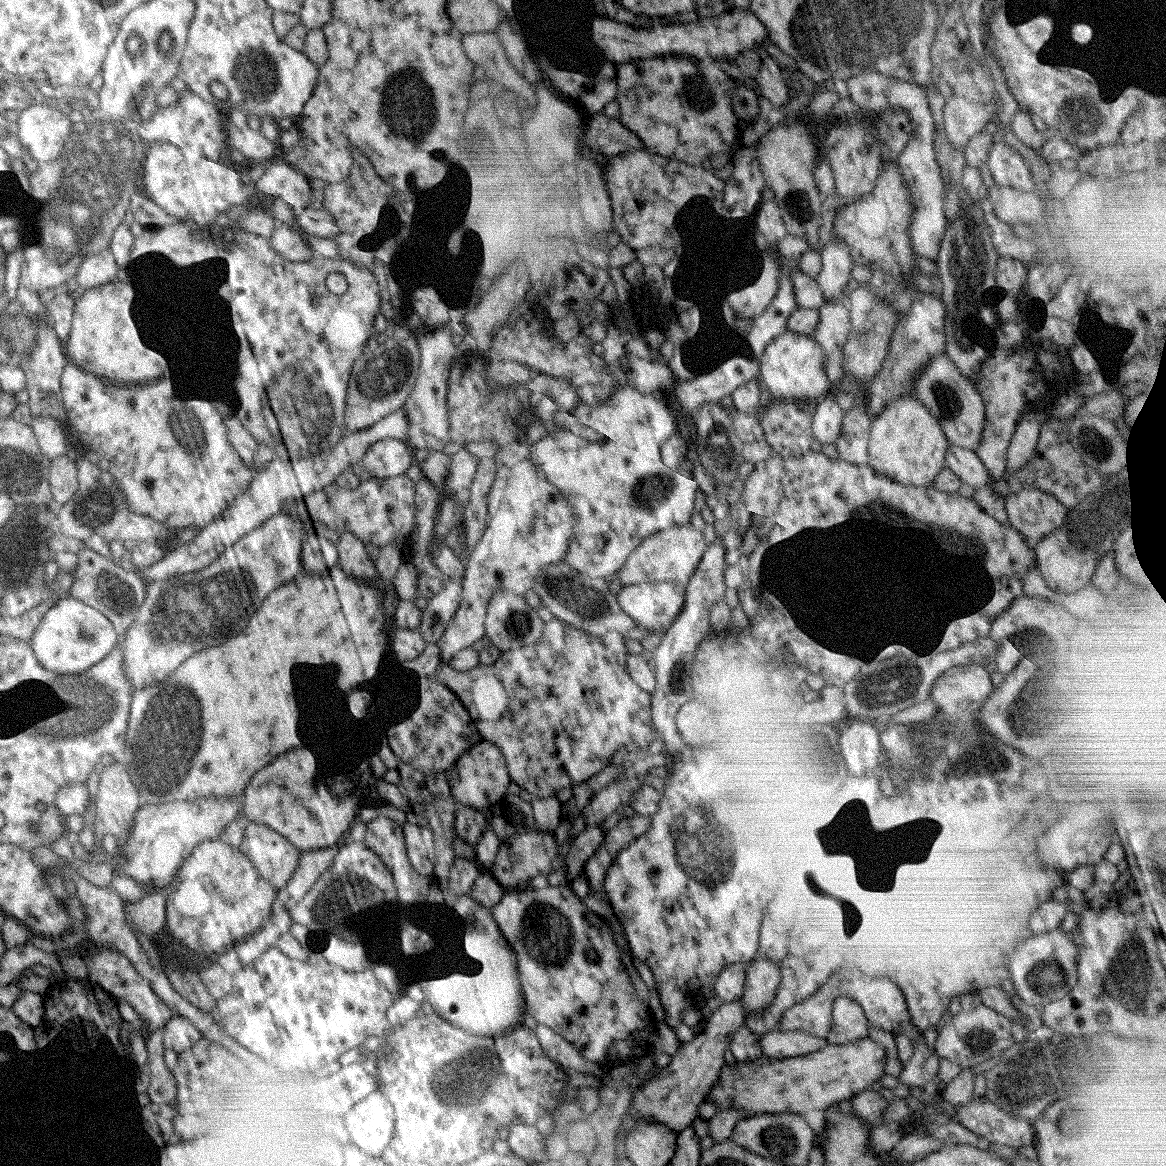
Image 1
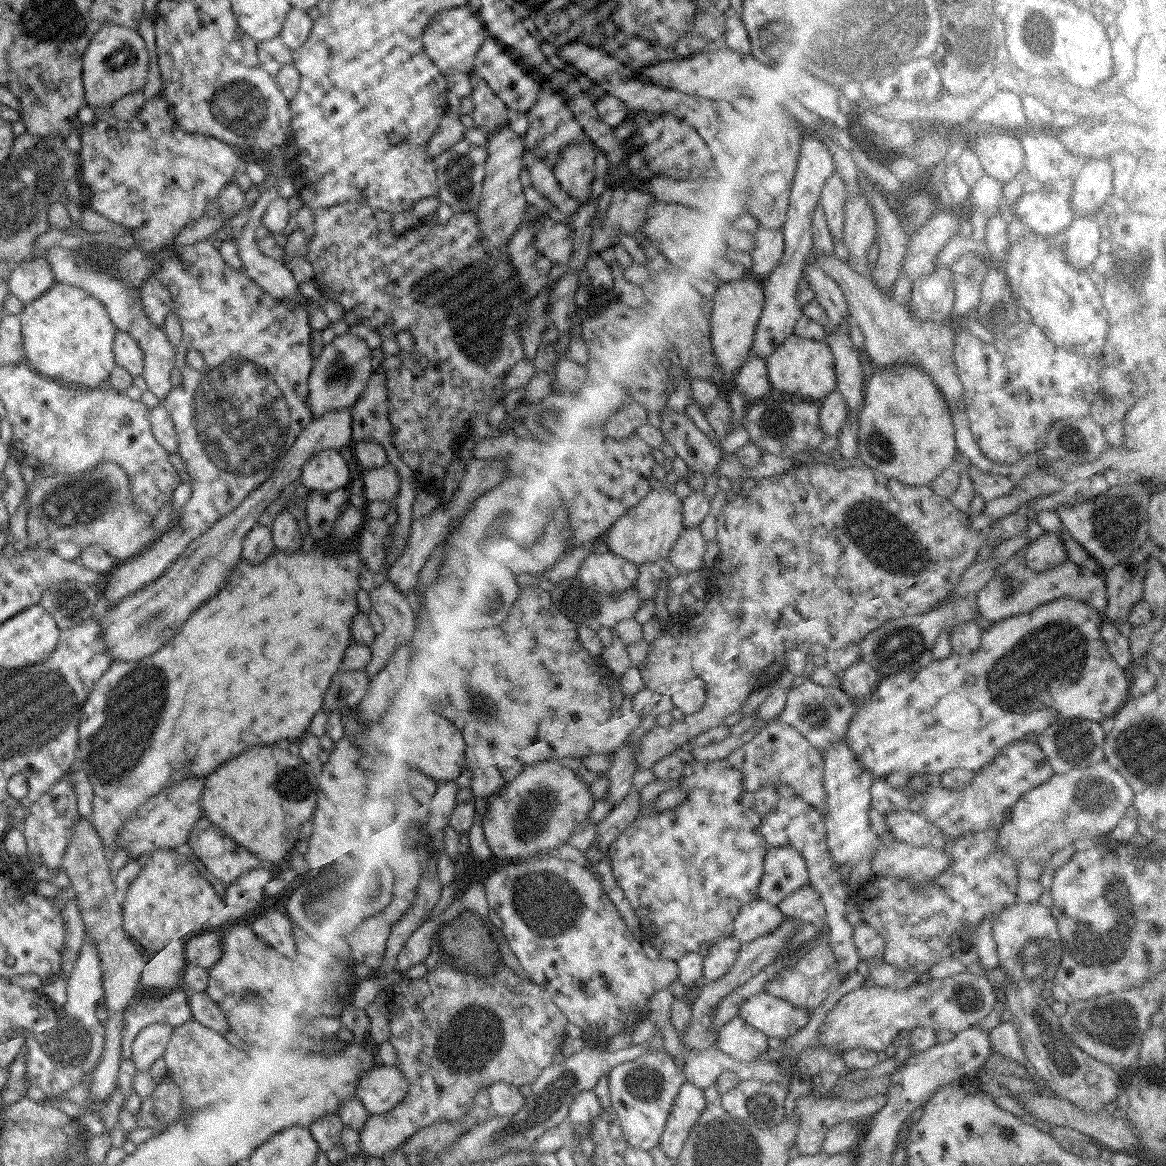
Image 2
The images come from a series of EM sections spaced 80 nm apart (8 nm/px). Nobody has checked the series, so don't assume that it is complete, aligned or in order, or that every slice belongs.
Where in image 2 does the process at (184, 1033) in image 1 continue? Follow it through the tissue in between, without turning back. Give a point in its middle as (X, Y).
(152, 1042)

